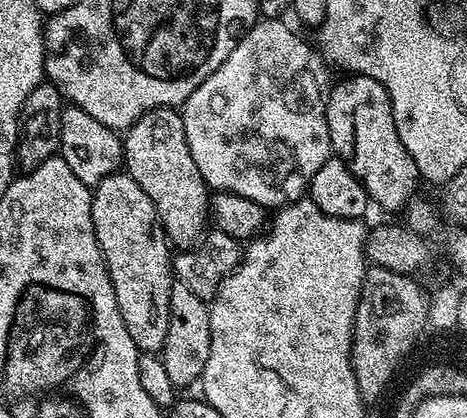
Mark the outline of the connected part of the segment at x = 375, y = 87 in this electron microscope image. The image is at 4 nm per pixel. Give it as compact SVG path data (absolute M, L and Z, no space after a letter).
M348 74L339 84L332 86L327 92L327 124L331 138L331 150L351 172L361 181L372 204L377 208L384 207L387 211L402 212L412 199L416 198L415 191L421 186L419 170L413 165L413 157L401 145L401 137L397 137L397 125L393 121L389 93L373 77Z

